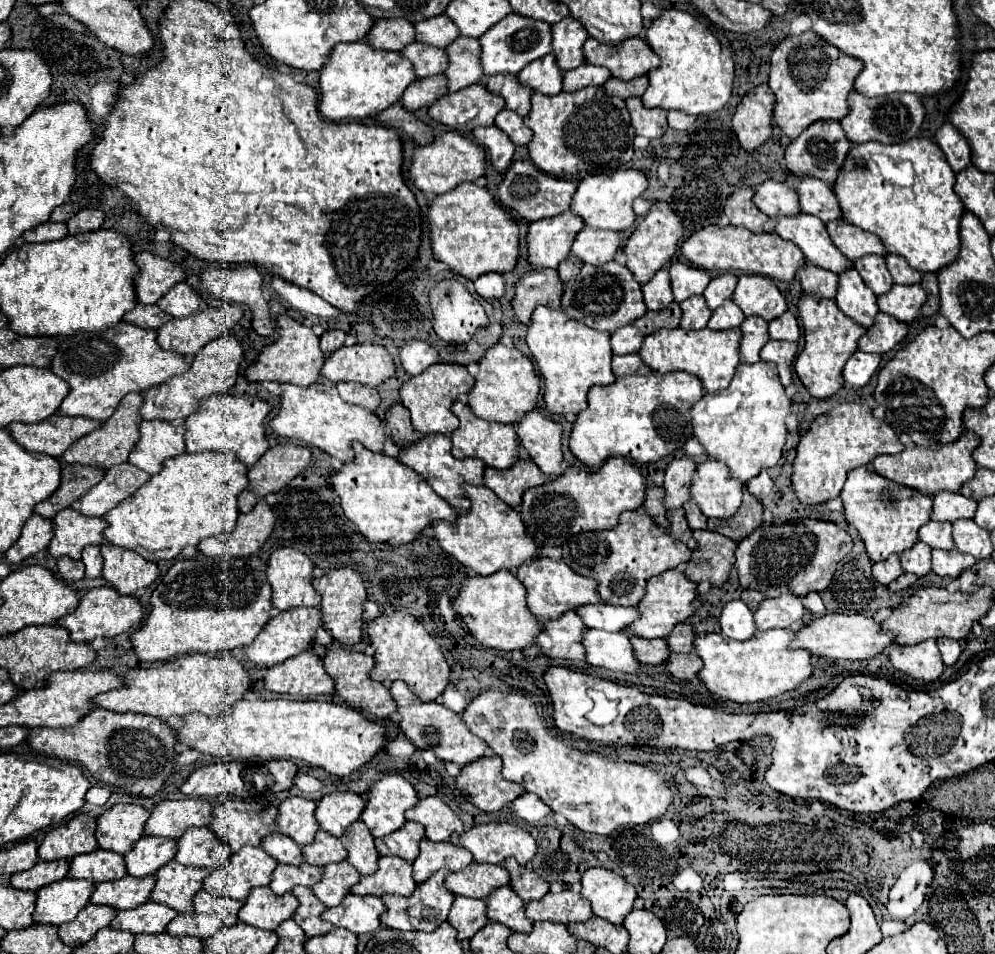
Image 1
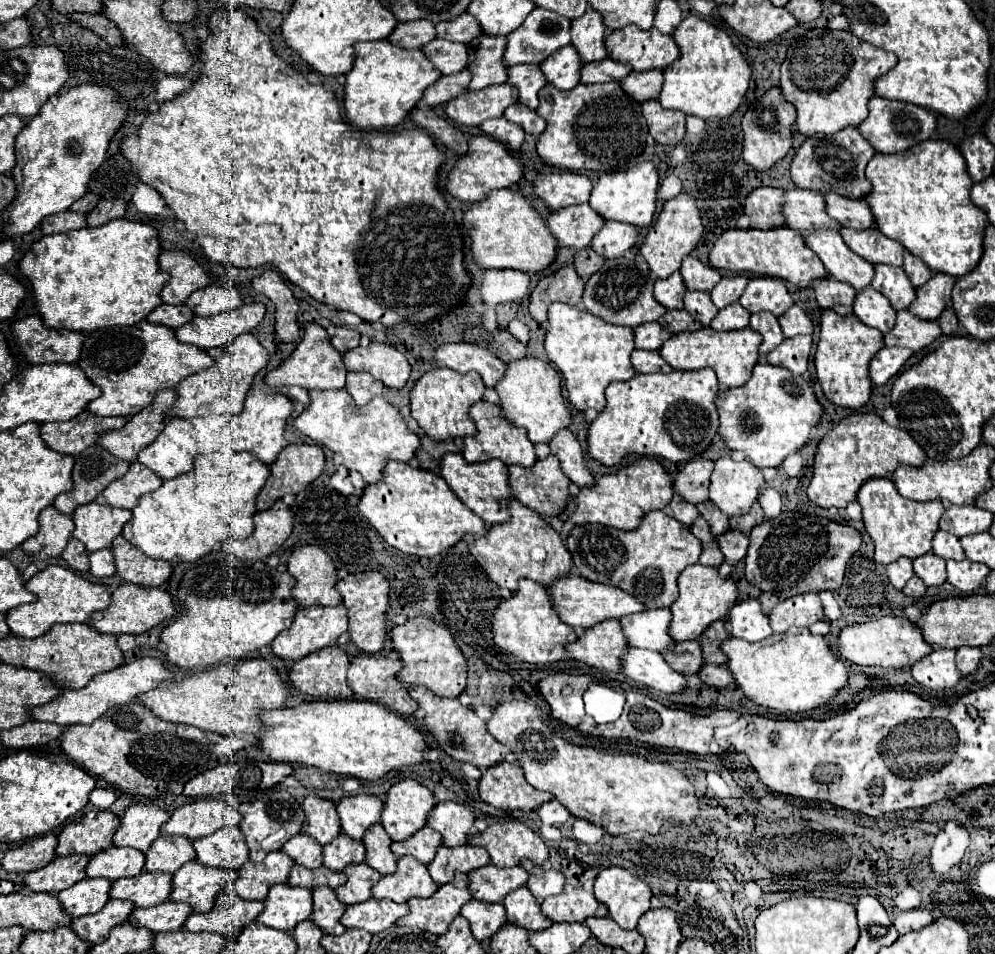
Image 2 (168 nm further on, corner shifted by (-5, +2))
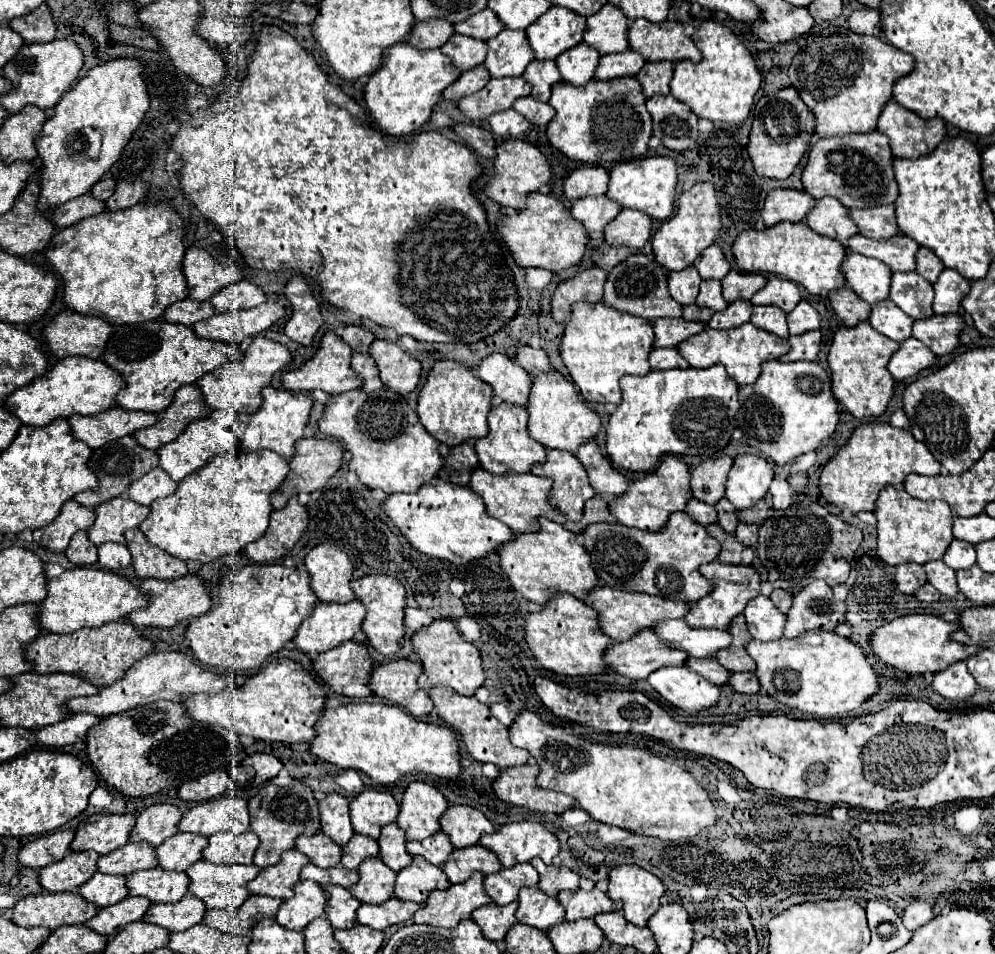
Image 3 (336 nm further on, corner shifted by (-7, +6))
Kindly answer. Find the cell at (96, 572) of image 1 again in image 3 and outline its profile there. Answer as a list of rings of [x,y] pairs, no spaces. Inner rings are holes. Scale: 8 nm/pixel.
[[[105,543],[99,547],[99,565],[109,571],[125,569],[131,563],[131,553],[121,543]]]

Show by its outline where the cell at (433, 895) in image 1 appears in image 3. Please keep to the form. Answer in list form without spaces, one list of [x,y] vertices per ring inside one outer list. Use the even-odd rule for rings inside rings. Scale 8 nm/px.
[[[475,871],[465,883],[451,885],[445,891],[433,891],[429,895],[429,899],[425,901],[425,907],[415,913],[413,923],[425,923],[425,925],[435,925],[435,927],[447,927],[447,929],[451,929],[451,927],[457,927],[463,919],[471,919],[473,909],[479,909],[481,905],[491,903],[491,897],[485,893],[483,879],[485,879],[485,875]]]

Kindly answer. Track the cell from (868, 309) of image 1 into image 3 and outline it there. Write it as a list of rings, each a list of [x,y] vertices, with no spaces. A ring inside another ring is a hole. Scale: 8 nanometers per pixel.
[[[889,299],[873,305],[873,313],[871,313],[869,323],[873,325],[873,329],[877,329],[879,333],[883,333],[885,337],[889,337],[889,339],[893,339],[897,343],[911,337],[913,319],[907,313],[903,313]]]

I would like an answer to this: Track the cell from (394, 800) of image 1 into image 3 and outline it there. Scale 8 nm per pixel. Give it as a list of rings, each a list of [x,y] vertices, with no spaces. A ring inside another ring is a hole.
[[[415,781],[403,793],[401,813],[397,825],[407,833],[409,841],[421,841],[441,831],[439,817],[449,807],[447,799],[433,787],[423,781]]]

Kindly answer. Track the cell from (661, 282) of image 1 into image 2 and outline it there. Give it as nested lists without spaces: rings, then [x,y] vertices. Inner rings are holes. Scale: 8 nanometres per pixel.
[[[679,271],[669,275],[667,279],[655,281],[655,285],[653,285],[653,295],[665,309],[683,309],[685,291],[687,289],[683,285],[683,279],[681,279]]]

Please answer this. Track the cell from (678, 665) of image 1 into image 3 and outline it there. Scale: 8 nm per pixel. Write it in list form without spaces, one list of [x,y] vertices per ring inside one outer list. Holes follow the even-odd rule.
[[[731,673],[731,689],[737,693],[747,693],[747,695],[757,695],[761,685],[757,681],[755,673]]]

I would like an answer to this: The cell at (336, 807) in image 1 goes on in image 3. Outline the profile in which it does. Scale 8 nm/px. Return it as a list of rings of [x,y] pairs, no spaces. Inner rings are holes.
[[[365,789],[351,801],[351,823],[355,833],[377,839],[381,829],[395,823],[399,815],[399,803],[391,793]]]

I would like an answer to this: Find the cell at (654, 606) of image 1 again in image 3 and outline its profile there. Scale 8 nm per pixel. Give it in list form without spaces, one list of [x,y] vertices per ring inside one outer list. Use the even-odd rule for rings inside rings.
[[[713,561],[713,563],[701,565],[701,573],[705,573],[705,577],[715,583],[715,589],[713,589],[713,593],[699,599],[697,603],[691,603],[691,609],[685,617],[685,621],[691,627],[697,627],[697,629],[727,629],[729,623],[733,621],[733,617],[741,615],[745,605],[753,597],[761,595],[761,591],[759,591],[761,579],[759,579],[759,573],[751,565],[727,565],[727,563],[721,563],[721,561]]]

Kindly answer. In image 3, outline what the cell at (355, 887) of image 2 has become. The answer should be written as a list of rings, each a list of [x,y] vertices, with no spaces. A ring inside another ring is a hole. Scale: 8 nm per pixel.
[[[371,857],[359,865],[359,881],[349,889],[361,903],[383,903],[393,897],[393,881],[397,873],[379,857]]]

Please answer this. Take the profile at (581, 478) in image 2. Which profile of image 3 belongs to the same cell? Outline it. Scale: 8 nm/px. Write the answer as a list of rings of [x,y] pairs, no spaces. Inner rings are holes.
[[[593,441],[581,445],[581,449],[577,451],[577,459],[585,465],[591,487],[601,495],[619,497],[631,485],[631,481],[613,467],[613,463],[601,453],[601,449]]]

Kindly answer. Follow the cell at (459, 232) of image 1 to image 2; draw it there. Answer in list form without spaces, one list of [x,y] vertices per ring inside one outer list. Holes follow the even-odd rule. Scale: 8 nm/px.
[[[495,189],[487,199],[469,203],[463,211],[463,225],[471,239],[473,261],[483,269],[517,269],[525,273],[543,271],[553,259],[557,243],[541,215],[517,191]]]

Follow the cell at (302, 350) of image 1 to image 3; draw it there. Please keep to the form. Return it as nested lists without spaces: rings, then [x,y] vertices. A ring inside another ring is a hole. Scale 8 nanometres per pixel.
[[[327,331],[323,335],[323,341],[321,341],[321,347],[317,349],[315,357],[309,359],[305,365],[301,365],[299,369],[295,371],[289,371],[289,373],[283,373],[283,387],[289,389],[289,391],[315,391],[315,389],[321,389],[329,395],[339,395],[339,393],[345,393],[345,391],[353,391],[353,389],[361,389],[363,385],[363,377],[359,373],[355,373],[351,369],[351,347],[335,333]]]

